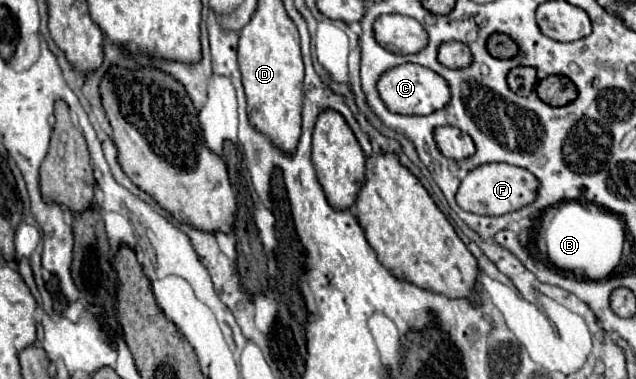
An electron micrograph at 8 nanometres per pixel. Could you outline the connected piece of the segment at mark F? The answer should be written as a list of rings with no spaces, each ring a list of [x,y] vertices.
[[[486,163],[476,167],[462,179],[460,189],[456,193],[456,201],[464,211],[476,215],[504,215],[534,203],[536,189],[538,181],[536,177],[532,177],[532,173],[528,173],[528,169],[520,169],[508,163]]]

